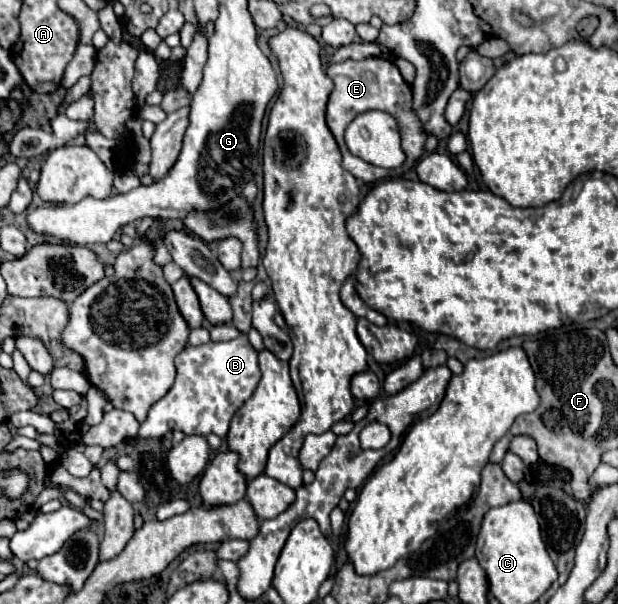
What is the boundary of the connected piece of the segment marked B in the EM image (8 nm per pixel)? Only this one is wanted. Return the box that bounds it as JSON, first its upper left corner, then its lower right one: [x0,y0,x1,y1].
[139,335,261,439]

